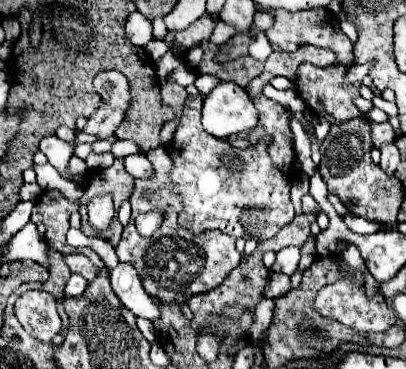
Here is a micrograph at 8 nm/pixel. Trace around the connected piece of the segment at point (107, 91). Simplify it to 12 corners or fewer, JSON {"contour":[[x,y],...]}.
{"contour":[[101,71],[93,89],[101,107],[85,133],[107,139],[127,111],[129,81],[121,71]]}

